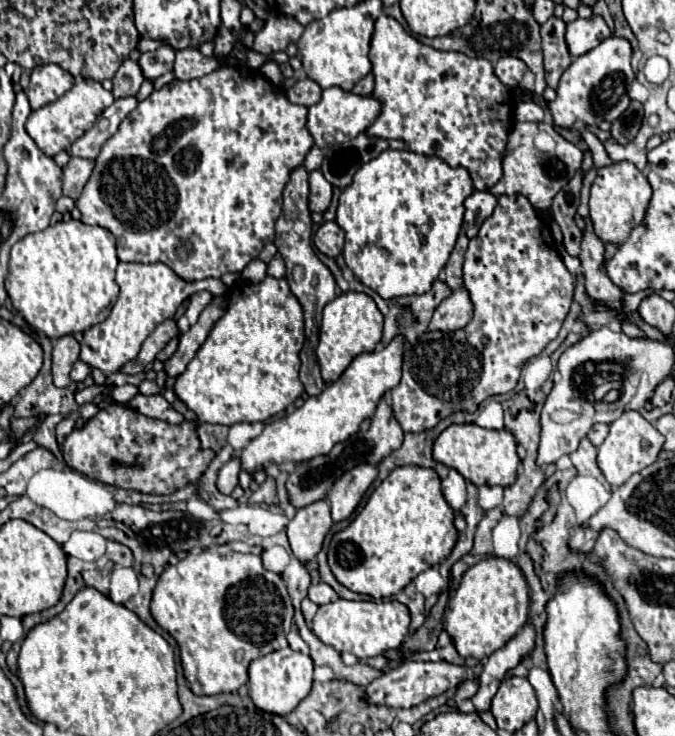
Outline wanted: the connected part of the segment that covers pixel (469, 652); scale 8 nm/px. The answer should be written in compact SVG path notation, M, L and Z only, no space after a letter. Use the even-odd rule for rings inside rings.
M491 556L467 568L463 574L459 588L445 610L445 630L463 658L483 660L503 648L525 626L527 612L529 588L521 568L511 560Z

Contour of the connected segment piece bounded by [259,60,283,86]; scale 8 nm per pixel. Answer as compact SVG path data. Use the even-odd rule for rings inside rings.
M267 60L261 68L259 68L275 86L281 86L281 82L283 82L283 76L281 76L281 70L279 70L279 64L277 62L273 62L273 60Z

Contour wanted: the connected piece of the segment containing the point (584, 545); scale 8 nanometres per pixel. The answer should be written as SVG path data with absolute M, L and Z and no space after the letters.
M577 526L577 528L573 528L573 538L569 540L569 546L573 546L573 550L577 550L577 552L591 552L597 536L599 536L597 530Z

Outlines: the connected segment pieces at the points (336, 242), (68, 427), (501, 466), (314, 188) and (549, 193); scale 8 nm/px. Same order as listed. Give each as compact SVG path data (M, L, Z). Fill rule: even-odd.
M323 222L313 236L313 242L317 250L335 258L343 250L343 230L337 226L337 222Z
M63 418L61 422L59 422L59 426L57 426L57 440L59 440L59 444L63 444L63 440L65 440L65 436L71 432L75 428L75 418Z
M451 424L437 436L433 444L433 460L457 470L475 486L511 486L521 462L515 448L517 442L507 430L485 430L477 424Z
M321 170L309 174L309 210L311 212L325 212L331 202L333 186L323 178Z
M515 122L513 128L507 134L507 148L501 156L503 162L503 179L491 187L488 191L496 196L511 194L511 192L519 192L523 196L529 198L529 202L537 208L537 210L547 210L551 206L553 196L561 190L561 186L565 186L565 182L569 178L573 178L573 174L581 168L581 158L583 152L567 142L563 136L559 136L553 126L543 124L543 122ZM539 132L547 132L553 140L555 140L555 148L551 152L541 152L535 148L535 134Z

